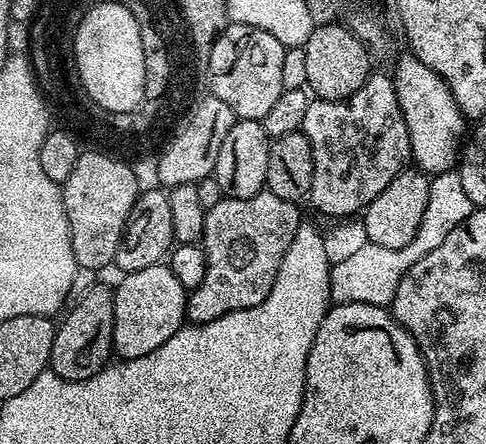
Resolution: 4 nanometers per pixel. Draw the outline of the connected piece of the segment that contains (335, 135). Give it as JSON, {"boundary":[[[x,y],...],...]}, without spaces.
{"boundary":[[[377,71],[372,72],[368,81],[349,99],[312,100],[302,131],[311,141],[312,160],[315,161],[309,201],[319,212],[335,217],[333,219],[345,219],[362,212],[412,160],[409,131],[402,117],[394,80]]]}

